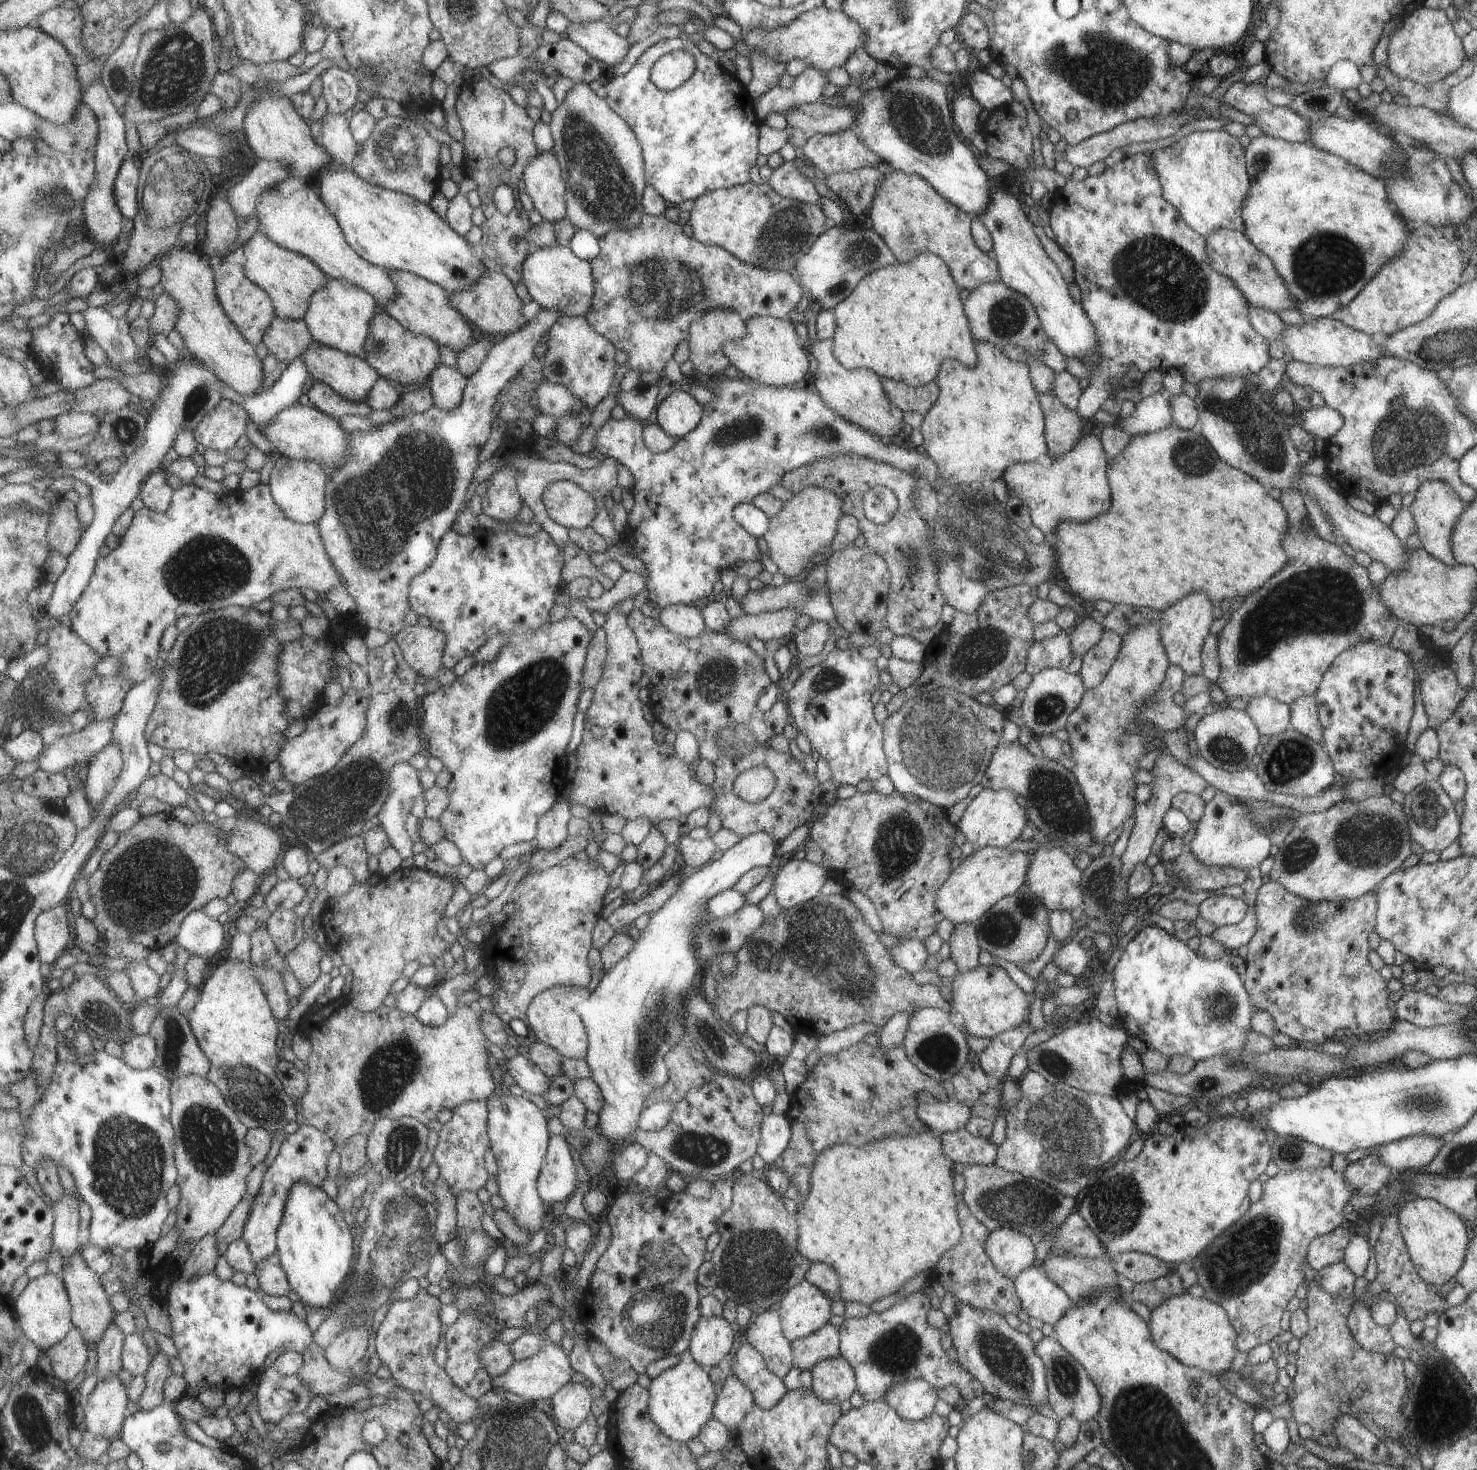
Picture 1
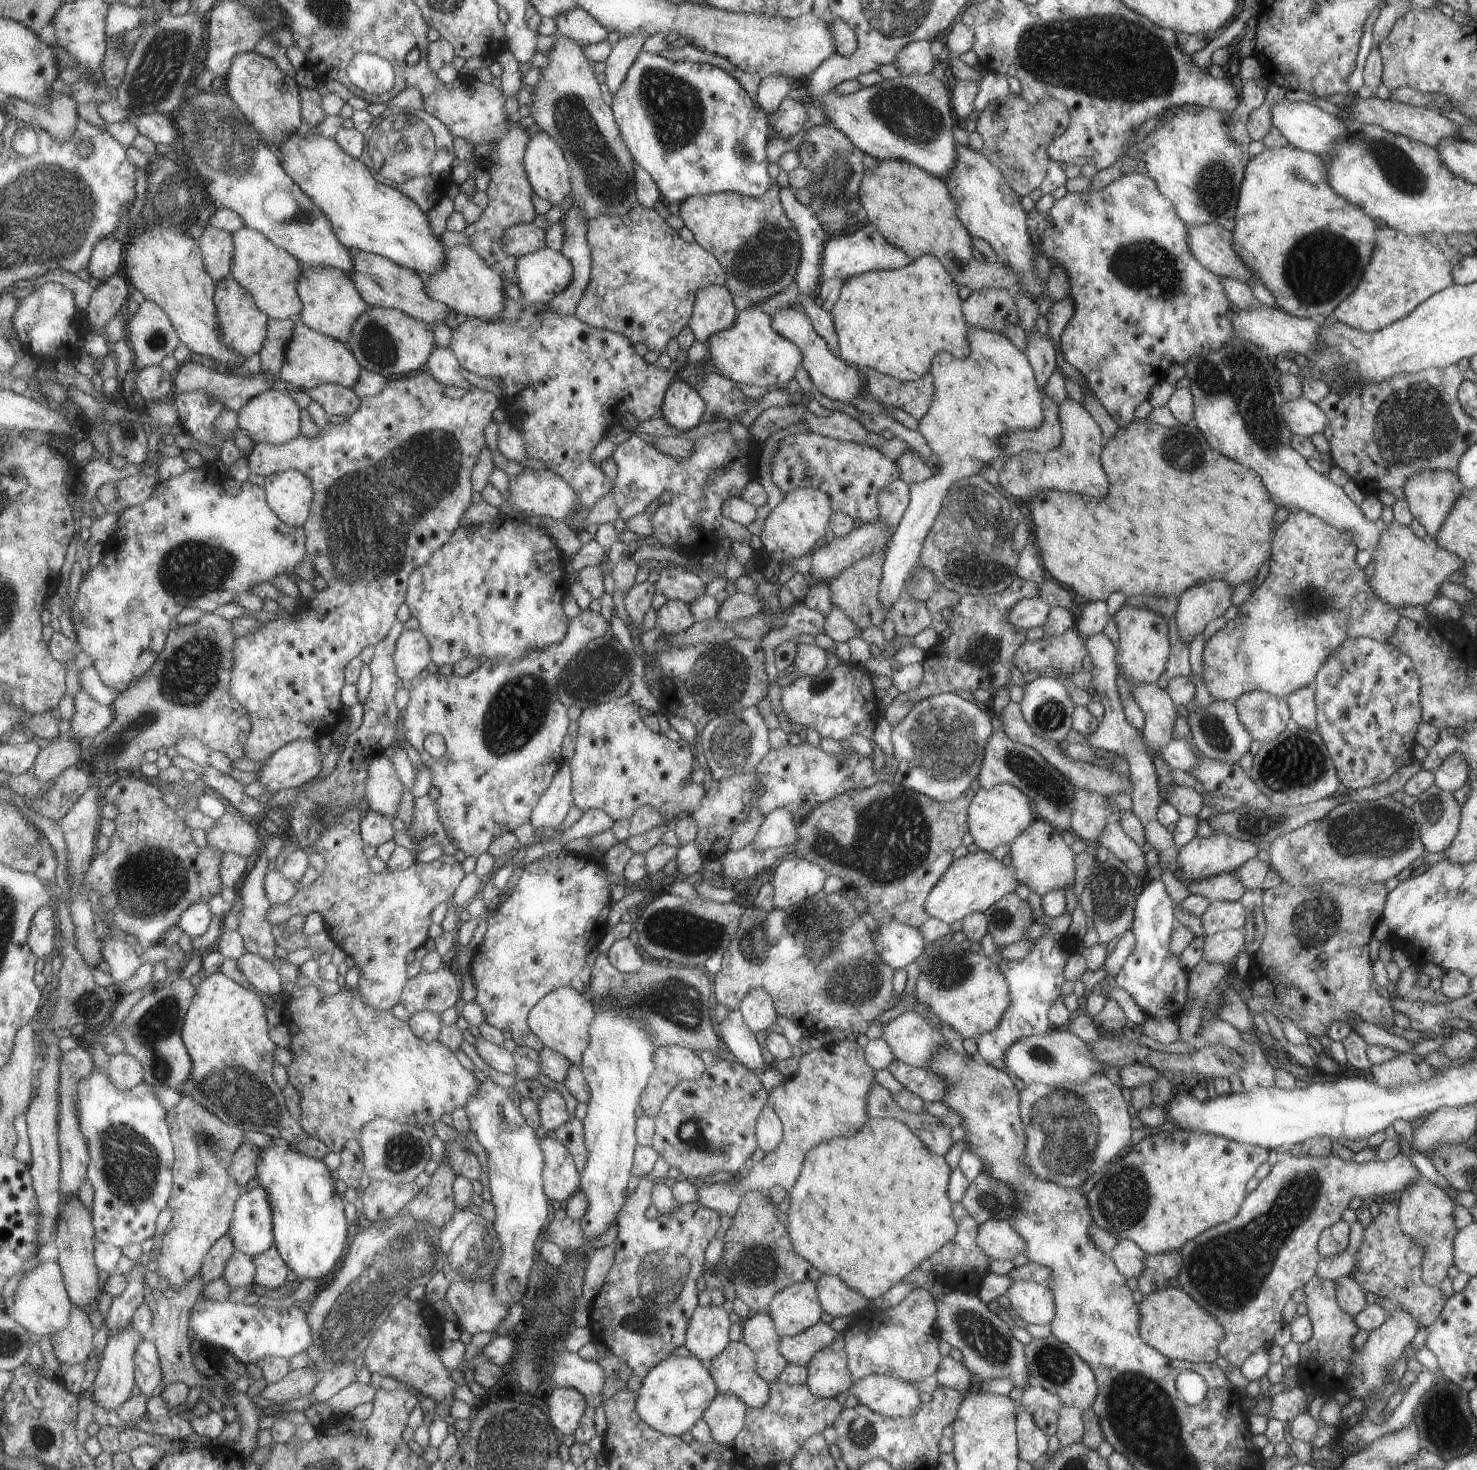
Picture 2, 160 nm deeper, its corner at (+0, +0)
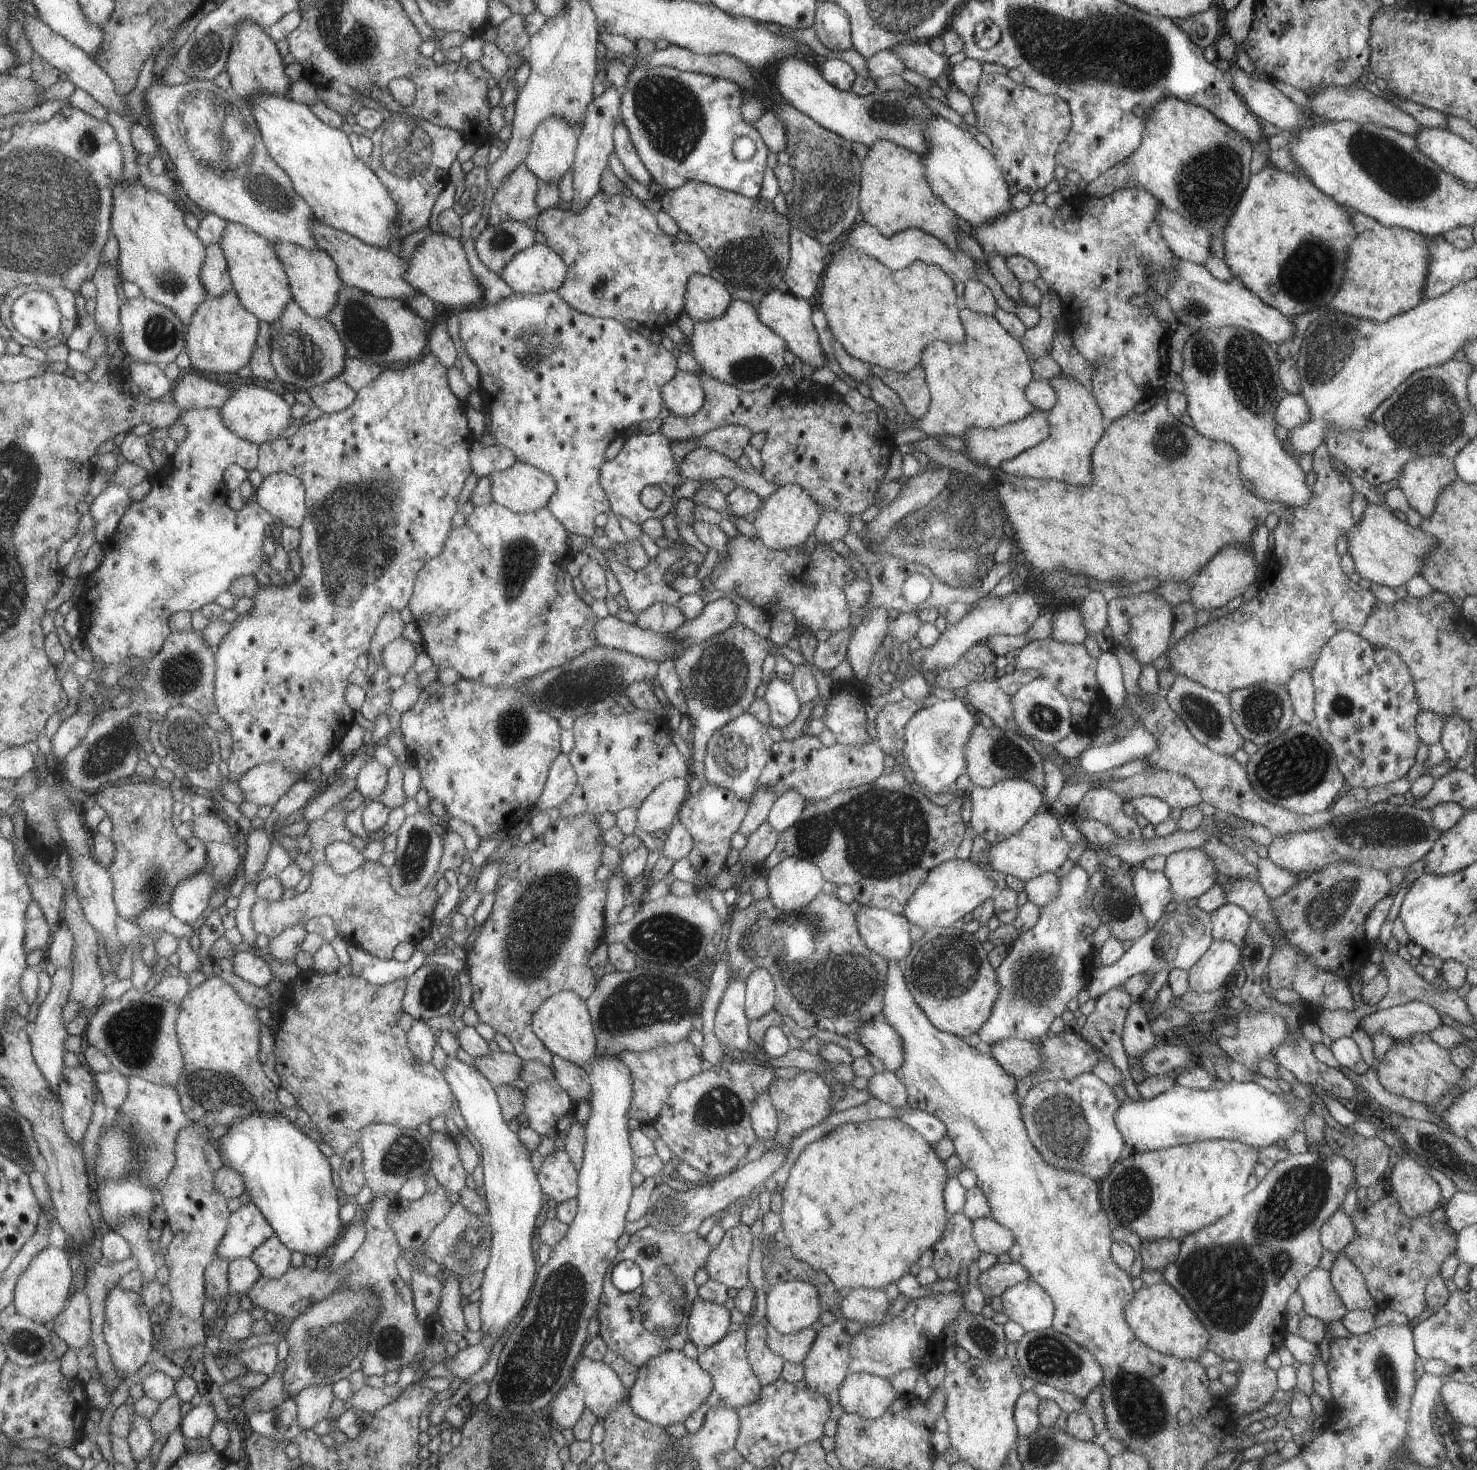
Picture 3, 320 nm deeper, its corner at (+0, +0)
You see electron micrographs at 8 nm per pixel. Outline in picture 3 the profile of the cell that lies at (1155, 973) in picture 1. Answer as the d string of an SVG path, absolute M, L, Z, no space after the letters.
M1138 866L1132 877L1132 887L1134 899L1149 930L1163 915L1163 908L1172 900L1169 881L1161 871L1149 871Z

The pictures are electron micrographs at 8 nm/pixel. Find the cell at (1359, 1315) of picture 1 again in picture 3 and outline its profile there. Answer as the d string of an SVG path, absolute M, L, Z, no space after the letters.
M1342 1252L1337 1256L1328 1271L1345 1308L1349 1311L1365 1309L1375 1314L1377 1307L1365 1288L1362 1272Z

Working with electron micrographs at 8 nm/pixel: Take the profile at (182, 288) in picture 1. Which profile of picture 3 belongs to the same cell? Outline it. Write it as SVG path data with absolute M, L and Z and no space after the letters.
M138 180L134 183L119 181L114 186L114 209L112 212L112 232L119 244L118 270L123 280L139 286L141 294L175 311L188 326L199 305L207 300L208 292L201 278L201 269L206 261L207 245L185 224L184 210L165 194L145 188Z

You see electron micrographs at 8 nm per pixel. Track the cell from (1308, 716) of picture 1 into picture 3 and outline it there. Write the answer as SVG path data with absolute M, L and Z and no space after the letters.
M1295 671L1284 684L1288 695L1292 696L1294 711L1299 722L1314 722L1314 688L1309 671Z

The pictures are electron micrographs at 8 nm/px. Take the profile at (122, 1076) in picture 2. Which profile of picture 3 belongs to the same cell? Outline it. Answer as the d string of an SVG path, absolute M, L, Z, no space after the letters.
M111 1068L108 1071L94 1073L97 1088L102 1094L102 1100L108 1111L115 1111L127 1100L130 1084L128 1076Z

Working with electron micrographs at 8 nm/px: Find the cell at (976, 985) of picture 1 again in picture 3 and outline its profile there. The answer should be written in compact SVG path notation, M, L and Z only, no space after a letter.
M952 926L927 929L902 962L912 999L936 1029L965 1038L988 1019L999 994L999 982L995 982L996 972L973 934Z

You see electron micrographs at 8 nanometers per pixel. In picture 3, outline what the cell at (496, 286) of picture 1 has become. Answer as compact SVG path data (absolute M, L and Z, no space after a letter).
M430 232L416 247L409 264L404 274L405 280L412 284L419 293L426 294L433 301L443 306L449 305L455 308L461 306L464 309L480 306L483 303L483 288L471 270L463 244L454 236Z

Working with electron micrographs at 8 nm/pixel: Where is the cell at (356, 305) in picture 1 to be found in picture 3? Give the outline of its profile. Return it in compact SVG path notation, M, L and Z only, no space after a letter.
M273 243L283 261L294 299L309 316L327 318L337 302L338 292L345 284L338 273L337 261L324 249L310 249L293 243Z

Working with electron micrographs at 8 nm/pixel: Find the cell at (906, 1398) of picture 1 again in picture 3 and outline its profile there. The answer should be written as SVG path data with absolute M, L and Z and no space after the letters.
M862 1372L845 1375L837 1387L838 1403L845 1413L864 1419L876 1419L897 1394L887 1379Z

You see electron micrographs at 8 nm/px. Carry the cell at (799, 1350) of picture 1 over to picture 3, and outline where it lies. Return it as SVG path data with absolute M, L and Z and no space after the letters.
M766 1321L764 1327L768 1332L765 1342L774 1353L783 1357L785 1361L799 1364L805 1358L809 1347L812 1346L816 1332L811 1327L802 1328L792 1333L778 1333L776 1328L770 1326Z

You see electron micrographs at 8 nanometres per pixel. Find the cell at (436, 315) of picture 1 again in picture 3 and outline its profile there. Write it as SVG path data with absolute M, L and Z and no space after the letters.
M317 218L310 222L310 229L318 246L337 261L338 273L344 283L384 299L401 299L407 302L407 298L419 294L404 277L410 265L409 261L399 258L395 250L367 244L364 240L326 225Z

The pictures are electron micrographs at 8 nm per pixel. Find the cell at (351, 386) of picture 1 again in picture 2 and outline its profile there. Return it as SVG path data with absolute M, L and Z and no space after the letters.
M299 315L295 316L296 327L286 350L285 364L281 369L279 378L299 386L306 392L313 387L325 383L339 383L346 387L353 387L360 379L363 370L355 353L342 340L327 336L324 332L311 328Z

